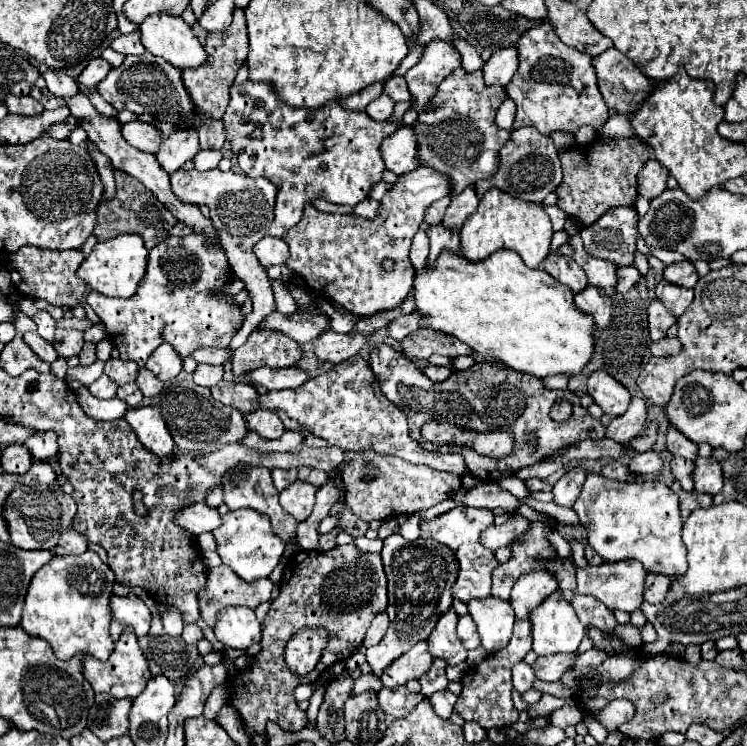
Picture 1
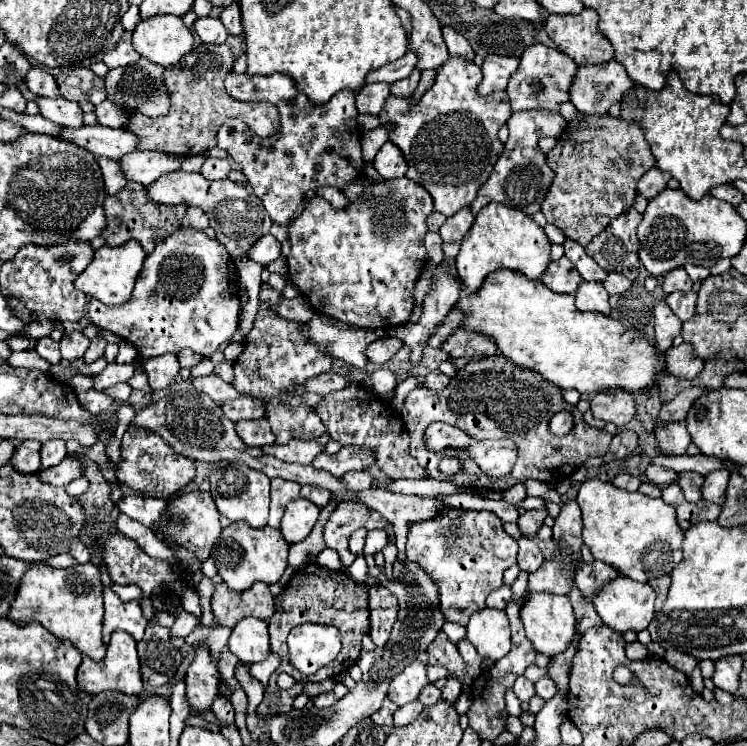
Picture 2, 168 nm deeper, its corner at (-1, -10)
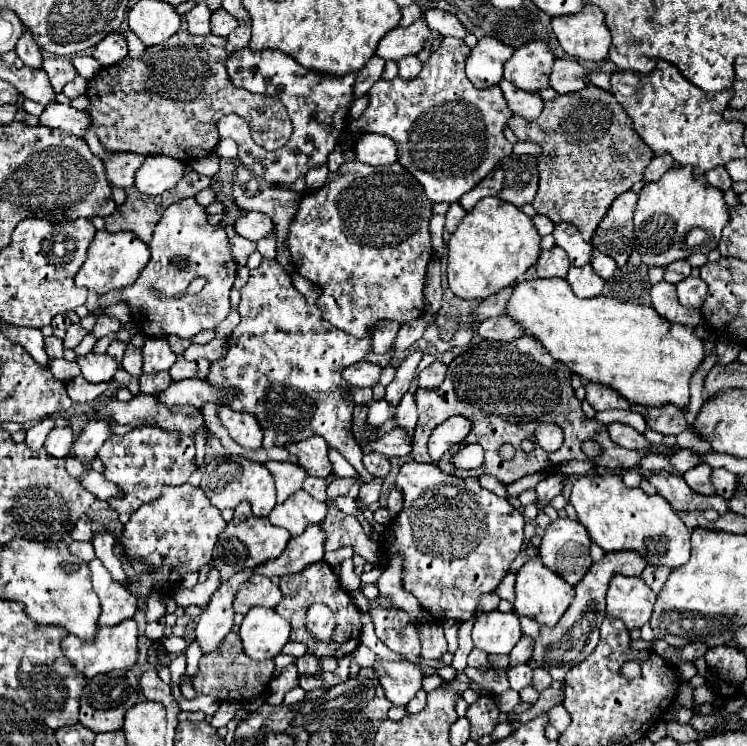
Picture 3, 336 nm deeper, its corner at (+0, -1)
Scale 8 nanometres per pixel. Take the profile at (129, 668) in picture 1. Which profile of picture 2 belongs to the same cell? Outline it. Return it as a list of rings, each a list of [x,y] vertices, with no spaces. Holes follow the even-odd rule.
[[[115,631],[115,635],[111,635],[111,643],[107,647],[107,655],[103,661],[95,663],[95,661],[83,657],[83,663],[77,669],[77,683],[79,683],[81,691],[87,691],[91,695],[101,693],[101,691],[119,691],[125,695],[141,695],[143,679],[141,679],[141,671],[139,671],[135,639],[131,639],[131,635],[127,635],[123,631]]]

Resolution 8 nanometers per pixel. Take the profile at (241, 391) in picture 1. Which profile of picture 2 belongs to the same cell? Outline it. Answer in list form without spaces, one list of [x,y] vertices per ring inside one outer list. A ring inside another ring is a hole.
[[[213,373],[213,375],[207,375],[207,377],[197,377],[197,379],[193,379],[191,383],[195,385],[197,391],[207,393],[215,403],[225,403],[225,401],[231,401],[231,399],[241,397],[239,391],[237,391],[233,385],[225,383],[225,381],[223,381],[221,377],[217,377],[215,373]]]

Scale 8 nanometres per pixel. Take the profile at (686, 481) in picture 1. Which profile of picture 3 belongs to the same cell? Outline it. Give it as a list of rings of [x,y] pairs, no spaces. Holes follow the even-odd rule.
[[[702,464],[702,466],[694,466],[694,470],[688,470],[684,474],[684,480],[688,482],[688,486],[698,492],[698,494],[716,494],[714,486],[712,486],[712,480],[710,480],[710,474],[712,474],[712,468],[708,464]]]

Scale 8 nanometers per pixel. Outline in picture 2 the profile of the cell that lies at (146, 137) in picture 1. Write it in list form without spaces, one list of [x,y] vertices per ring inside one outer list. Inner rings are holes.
[[[85,125],[81,129],[69,129],[65,127],[61,133],[61,139],[67,139],[93,155],[103,155],[109,159],[123,159],[125,155],[133,153],[139,145],[139,139],[127,129],[111,129],[103,125]]]

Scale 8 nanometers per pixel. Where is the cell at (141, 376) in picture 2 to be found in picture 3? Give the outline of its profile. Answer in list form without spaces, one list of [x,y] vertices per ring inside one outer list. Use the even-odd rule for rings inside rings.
[[[134,344],[126,346],[122,368],[130,374],[142,374],[142,350],[138,346],[134,346]]]

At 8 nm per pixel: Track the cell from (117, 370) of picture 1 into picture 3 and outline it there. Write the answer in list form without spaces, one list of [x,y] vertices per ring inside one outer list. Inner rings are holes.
[[[88,352],[86,356],[76,356],[76,362],[82,368],[82,376],[94,384],[110,382],[118,370],[118,364],[108,354]]]

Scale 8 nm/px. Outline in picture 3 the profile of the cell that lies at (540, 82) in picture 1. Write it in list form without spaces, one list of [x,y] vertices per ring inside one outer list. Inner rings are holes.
[[[544,40],[530,42],[514,50],[512,58],[504,62],[504,78],[522,90],[540,90],[548,88],[548,74],[554,62],[554,54],[550,52]]]

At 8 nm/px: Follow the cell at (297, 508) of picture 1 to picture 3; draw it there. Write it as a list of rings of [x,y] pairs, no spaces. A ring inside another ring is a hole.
[[[298,490],[284,504],[278,504],[268,516],[268,520],[274,526],[286,528],[292,536],[302,534],[302,530],[310,522],[322,522],[324,518],[326,518],[326,506],[322,502],[314,500],[304,490]]]

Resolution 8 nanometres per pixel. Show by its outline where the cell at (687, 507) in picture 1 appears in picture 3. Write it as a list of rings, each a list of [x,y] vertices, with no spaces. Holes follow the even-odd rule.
[[[648,474],[646,480],[656,488],[660,496],[664,496],[670,506],[680,512],[680,510],[716,510],[718,514],[728,512],[728,502],[714,496],[702,496],[686,484],[682,476],[662,476],[662,474]]]

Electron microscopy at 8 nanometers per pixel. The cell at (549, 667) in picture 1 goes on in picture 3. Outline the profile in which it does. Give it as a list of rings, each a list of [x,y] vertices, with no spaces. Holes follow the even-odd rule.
[[[534,668],[534,678],[532,678],[532,686],[538,690],[538,692],[542,692],[542,690],[546,690],[548,686],[550,686],[550,682],[552,682],[552,678],[550,678],[550,674],[546,672],[546,670],[542,670],[542,668]]]

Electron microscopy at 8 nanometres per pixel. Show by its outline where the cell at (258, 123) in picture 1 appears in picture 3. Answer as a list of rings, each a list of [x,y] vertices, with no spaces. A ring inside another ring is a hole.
[[[248,46],[230,54],[226,66],[228,66],[230,82],[234,86],[246,88],[250,92],[276,94],[282,100],[282,104],[290,110],[290,120],[294,126],[288,146],[276,152],[268,152],[252,140],[248,122],[244,118],[224,116],[218,120],[220,136],[232,138],[238,144],[238,160],[250,172],[262,172],[264,182],[278,186],[278,184],[292,184],[296,178],[306,176],[310,168],[326,164],[328,154],[338,146],[338,136],[346,132],[348,110],[354,102],[354,96],[352,96],[354,94],[352,86],[356,78],[354,72],[344,76],[330,76],[330,74],[322,74],[322,72],[300,66],[298,62],[294,62],[294,58],[290,58],[280,50],[252,52]]]

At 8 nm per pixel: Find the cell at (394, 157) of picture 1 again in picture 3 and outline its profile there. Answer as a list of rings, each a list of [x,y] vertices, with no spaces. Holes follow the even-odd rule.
[[[360,134],[354,140],[354,156],[358,162],[370,164],[370,166],[386,166],[394,164],[398,150],[396,144],[380,134]]]

